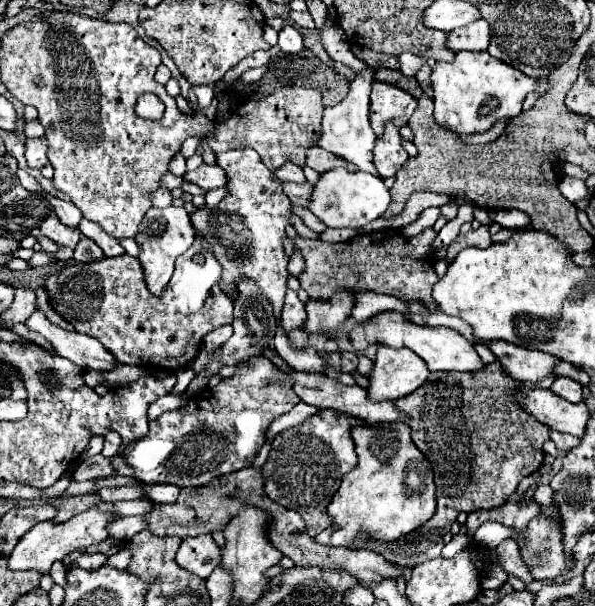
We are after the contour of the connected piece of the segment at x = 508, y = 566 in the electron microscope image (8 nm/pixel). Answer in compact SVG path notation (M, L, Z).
M505 539L497 549L495 549L495 561L509 573L519 577L525 585L533 583L533 575L527 571L525 561L521 561L521 553L519 553L519 545L513 539Z

